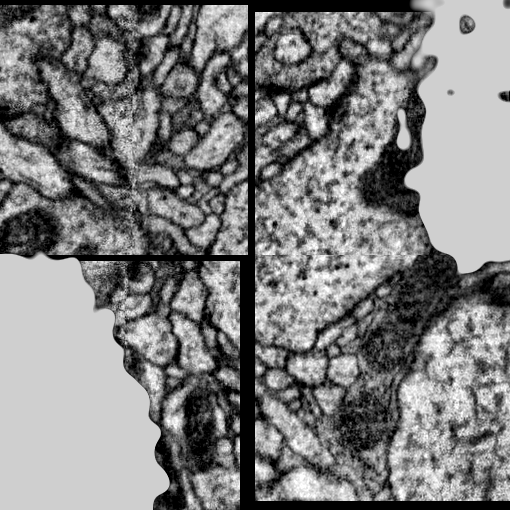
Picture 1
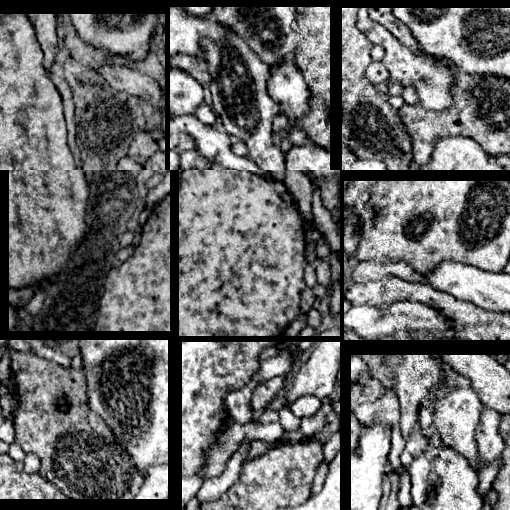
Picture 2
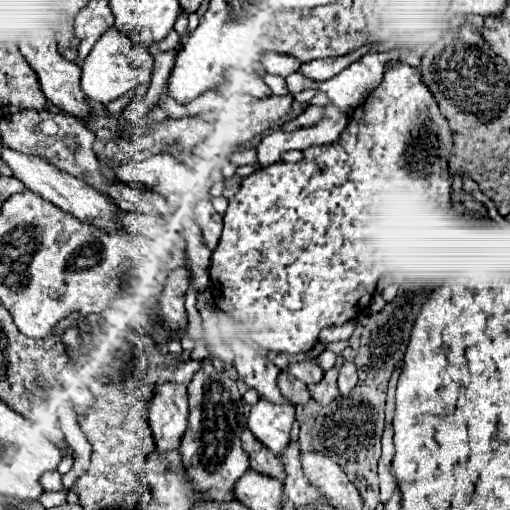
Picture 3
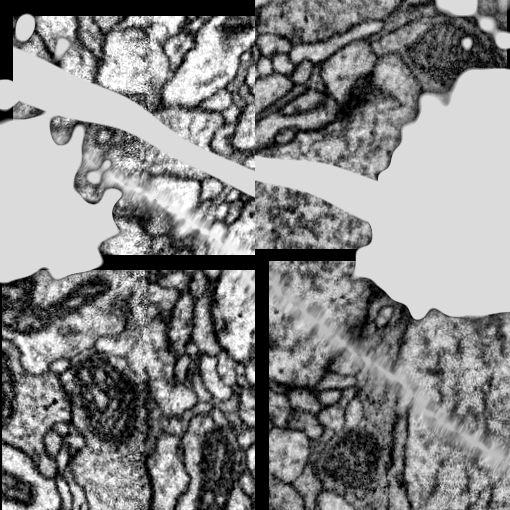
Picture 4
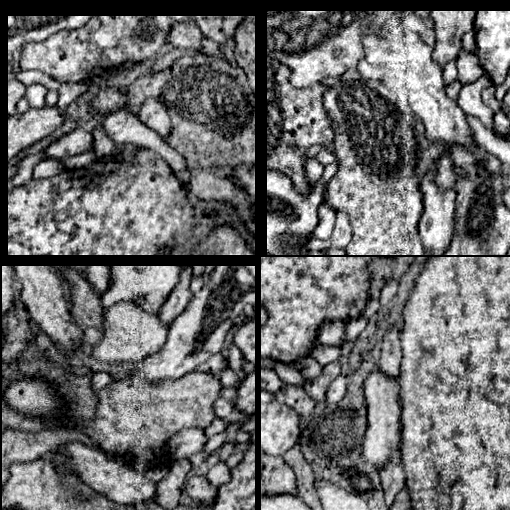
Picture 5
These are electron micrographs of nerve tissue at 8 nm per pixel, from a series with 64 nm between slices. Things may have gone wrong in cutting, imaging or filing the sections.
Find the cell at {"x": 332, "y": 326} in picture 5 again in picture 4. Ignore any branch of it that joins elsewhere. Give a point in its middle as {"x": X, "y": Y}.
{"x": 351, "y": 364}

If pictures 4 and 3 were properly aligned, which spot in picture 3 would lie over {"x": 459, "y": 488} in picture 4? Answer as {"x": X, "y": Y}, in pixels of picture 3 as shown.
{"x": 449, "y": 450}

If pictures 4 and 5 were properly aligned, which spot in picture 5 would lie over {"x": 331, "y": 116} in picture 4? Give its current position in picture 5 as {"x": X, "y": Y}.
{"x": 89, "y": 156}

